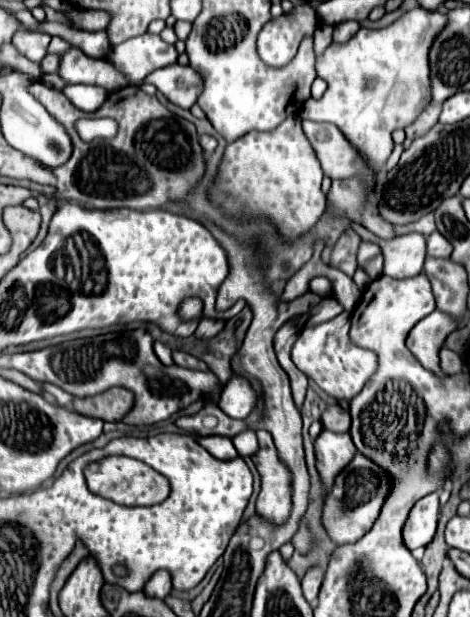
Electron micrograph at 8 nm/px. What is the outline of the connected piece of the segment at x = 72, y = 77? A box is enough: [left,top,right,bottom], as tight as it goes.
[59,46,127,92]

